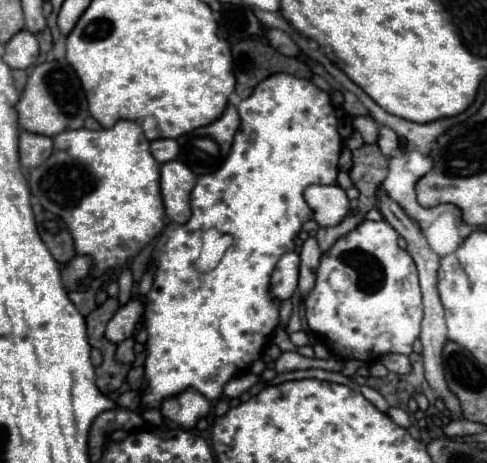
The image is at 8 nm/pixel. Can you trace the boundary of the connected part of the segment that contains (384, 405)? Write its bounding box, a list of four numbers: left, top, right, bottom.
[359,387,389,413]

